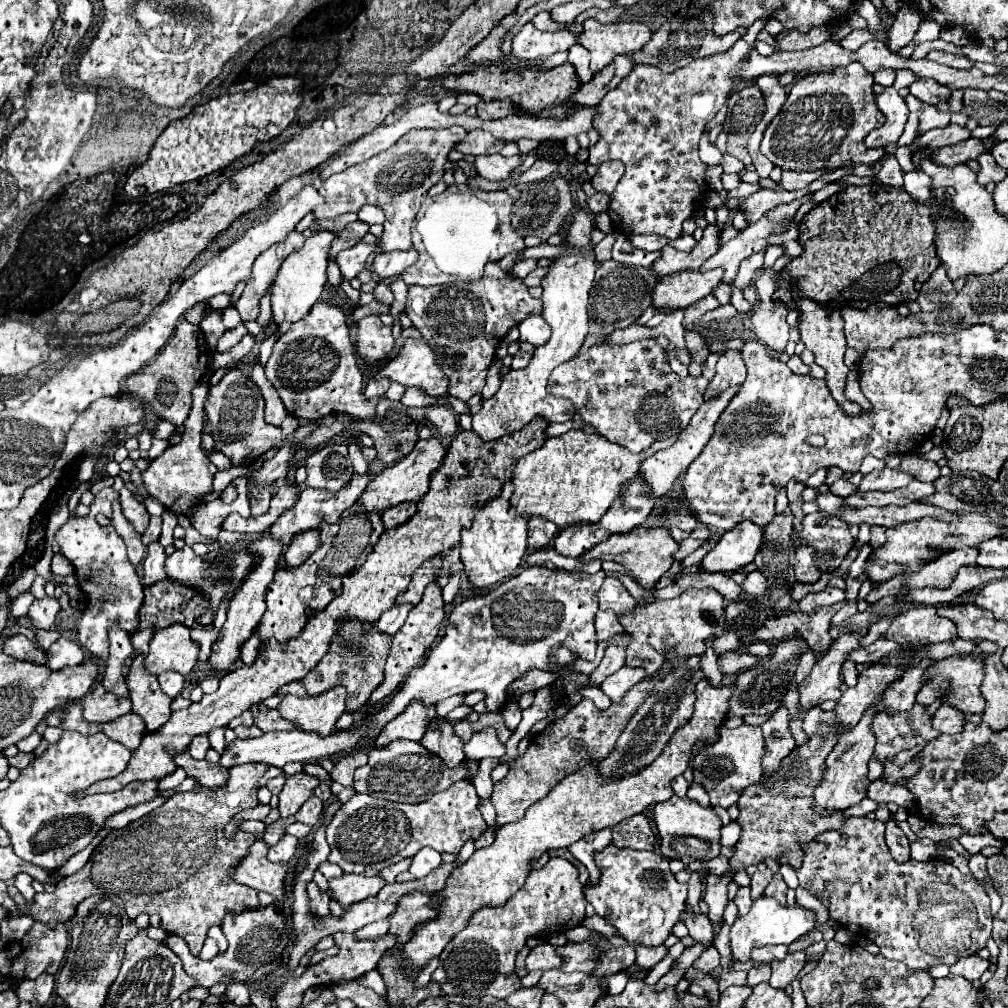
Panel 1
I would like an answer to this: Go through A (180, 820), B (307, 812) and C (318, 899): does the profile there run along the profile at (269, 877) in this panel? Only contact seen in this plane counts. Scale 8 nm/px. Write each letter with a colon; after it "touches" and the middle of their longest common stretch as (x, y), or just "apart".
A: touches (237, 866)
B: apart
C: apart

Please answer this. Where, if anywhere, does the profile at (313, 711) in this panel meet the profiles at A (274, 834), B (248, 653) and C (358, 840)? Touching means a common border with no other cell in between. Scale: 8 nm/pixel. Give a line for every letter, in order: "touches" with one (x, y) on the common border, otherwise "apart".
A: apart
B: apart
C: apart

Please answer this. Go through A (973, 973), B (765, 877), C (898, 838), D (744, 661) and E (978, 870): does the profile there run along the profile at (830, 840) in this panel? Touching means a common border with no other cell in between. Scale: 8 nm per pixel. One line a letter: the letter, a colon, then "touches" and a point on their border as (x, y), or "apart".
A: touches (962, 958)
B: apart
C: touches (888, 850)
D: apart
E: touches (976, 878)

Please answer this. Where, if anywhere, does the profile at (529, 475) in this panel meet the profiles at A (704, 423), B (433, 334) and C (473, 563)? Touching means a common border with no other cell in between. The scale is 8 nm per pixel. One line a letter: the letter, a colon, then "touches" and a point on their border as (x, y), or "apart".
A: touches (658, 451)
B: apart
C: touches (511, 505)

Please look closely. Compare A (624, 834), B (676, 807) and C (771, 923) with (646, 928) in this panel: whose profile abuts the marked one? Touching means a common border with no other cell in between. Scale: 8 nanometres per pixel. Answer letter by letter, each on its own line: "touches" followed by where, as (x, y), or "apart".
A: touches (632, 849)
B: touches (662, 854)
C: apart

